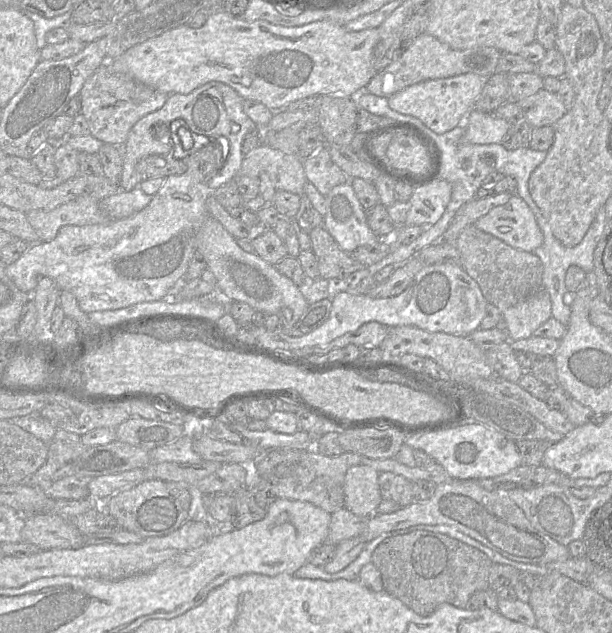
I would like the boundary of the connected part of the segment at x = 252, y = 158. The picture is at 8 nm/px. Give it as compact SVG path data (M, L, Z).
M261 143L245 155L239 175L258 178L261 172L266 172L269 175L276 190L284 190L298 195L304 194L304 186L308 181L303 160L298 155L287 154Z

